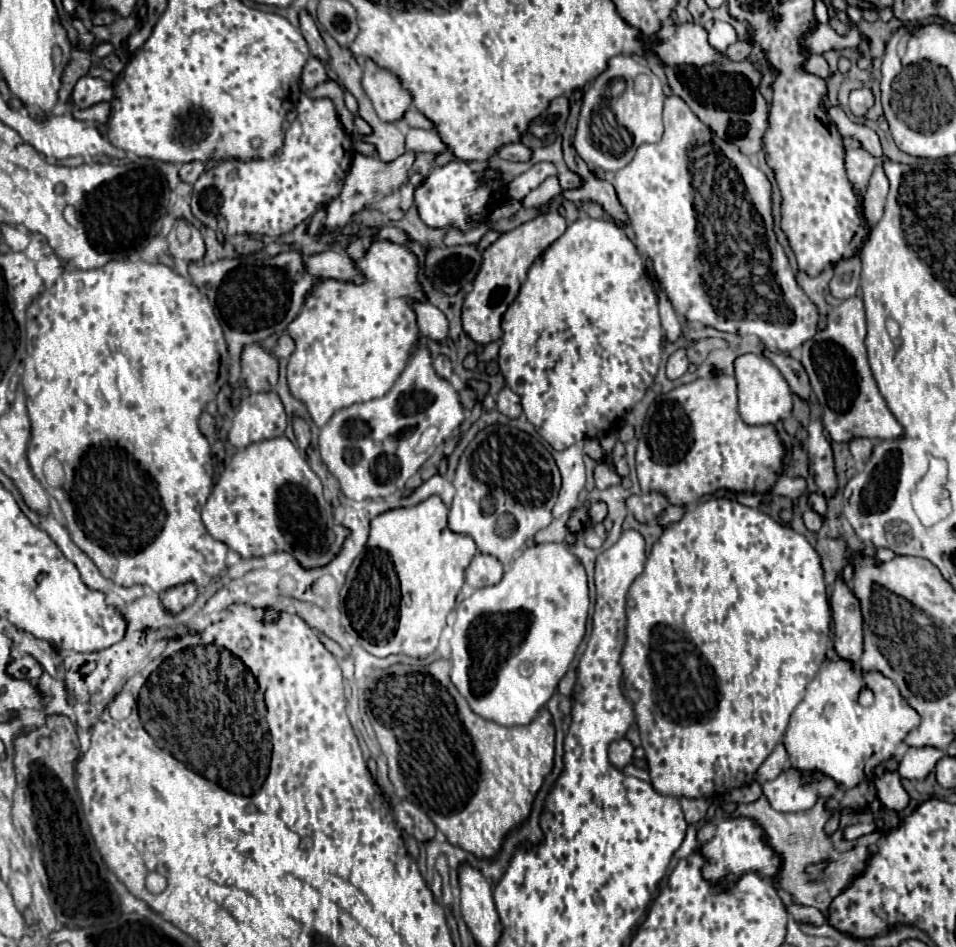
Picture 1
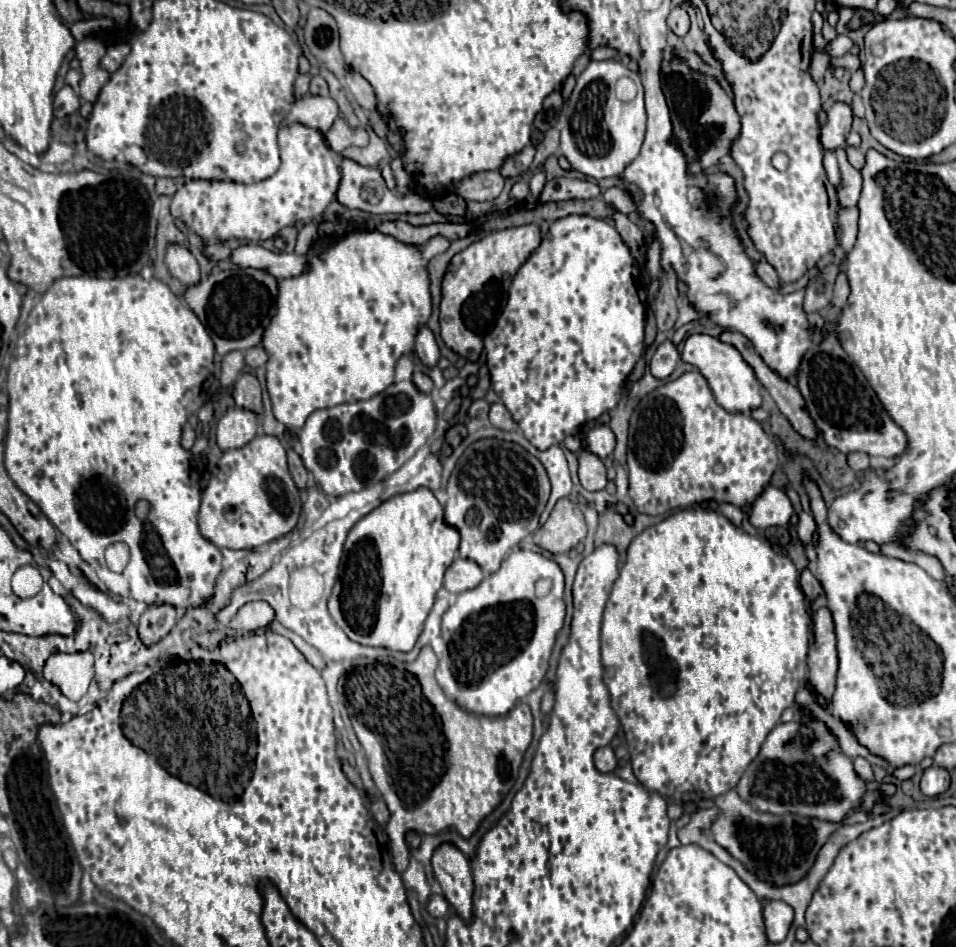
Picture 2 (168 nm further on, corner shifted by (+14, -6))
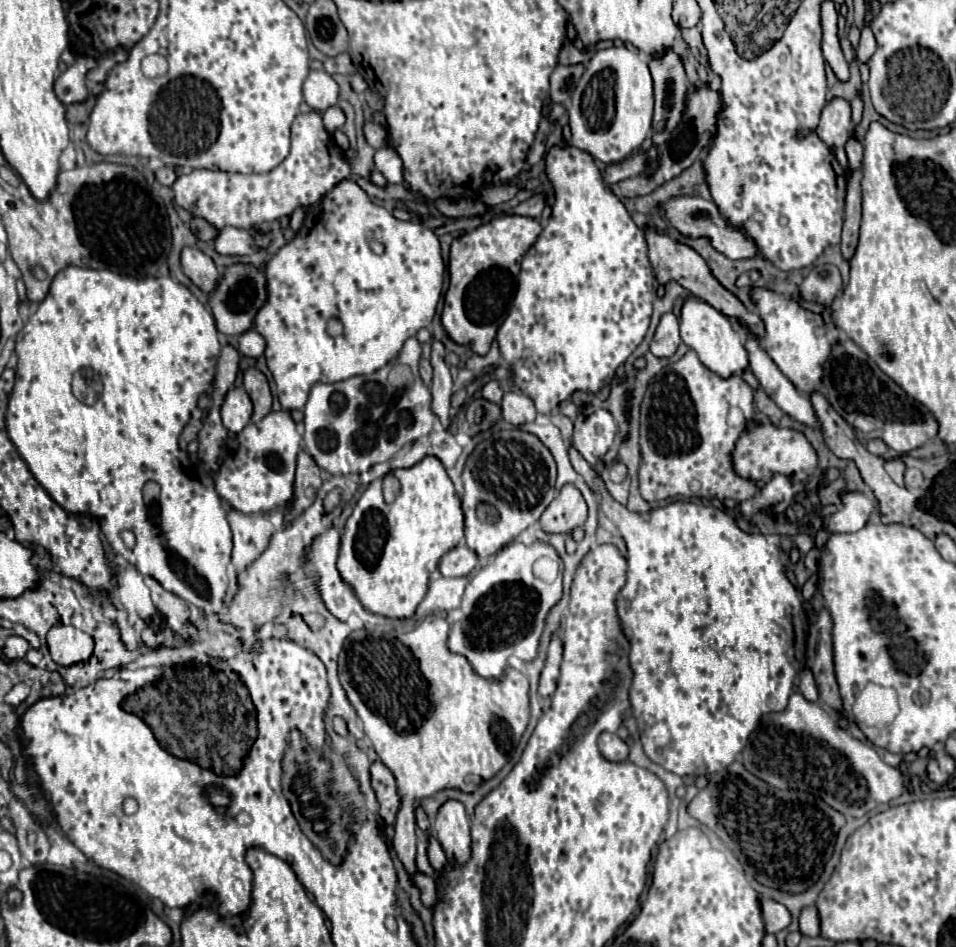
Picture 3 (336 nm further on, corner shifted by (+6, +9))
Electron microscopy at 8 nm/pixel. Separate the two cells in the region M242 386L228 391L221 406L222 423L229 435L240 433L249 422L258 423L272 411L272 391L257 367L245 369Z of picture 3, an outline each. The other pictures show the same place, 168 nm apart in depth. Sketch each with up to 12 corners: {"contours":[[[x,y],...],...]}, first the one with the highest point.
{"contours":[[[257,367],[245,369],[243,389],[253,402],[251,421],[272,411],[272,391]],[[243,386],[228,391],[221,406],[229,435],[251,422],[253,402]]]}

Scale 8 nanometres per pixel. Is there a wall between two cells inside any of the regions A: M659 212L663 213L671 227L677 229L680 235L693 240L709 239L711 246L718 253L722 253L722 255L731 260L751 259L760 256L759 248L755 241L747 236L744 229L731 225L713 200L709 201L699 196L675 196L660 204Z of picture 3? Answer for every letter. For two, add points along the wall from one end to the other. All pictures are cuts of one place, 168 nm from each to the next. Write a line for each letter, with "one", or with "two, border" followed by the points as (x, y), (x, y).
A: one

